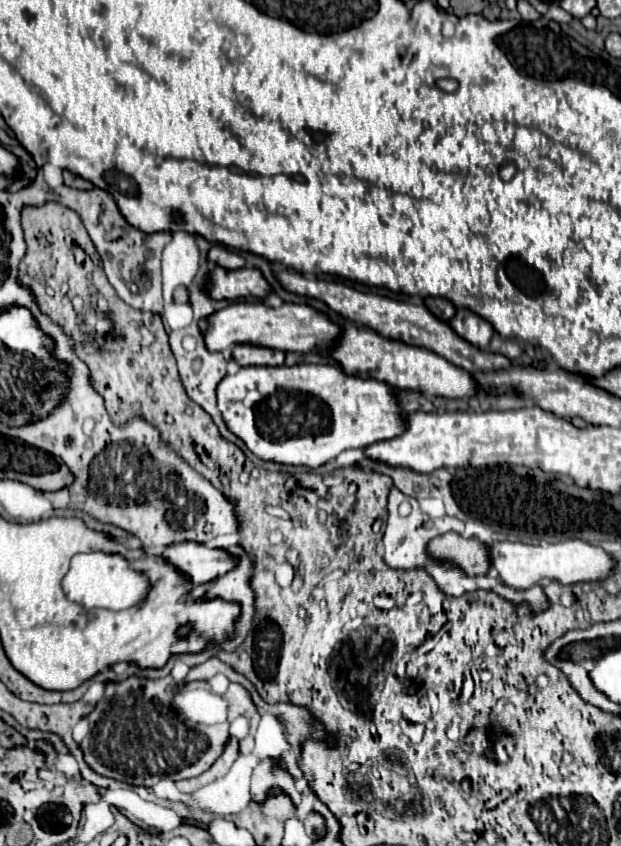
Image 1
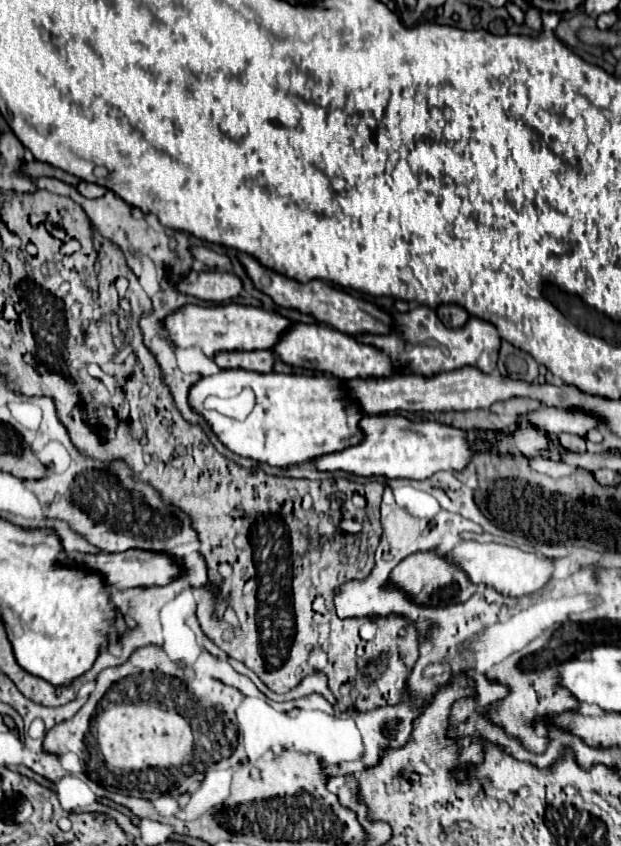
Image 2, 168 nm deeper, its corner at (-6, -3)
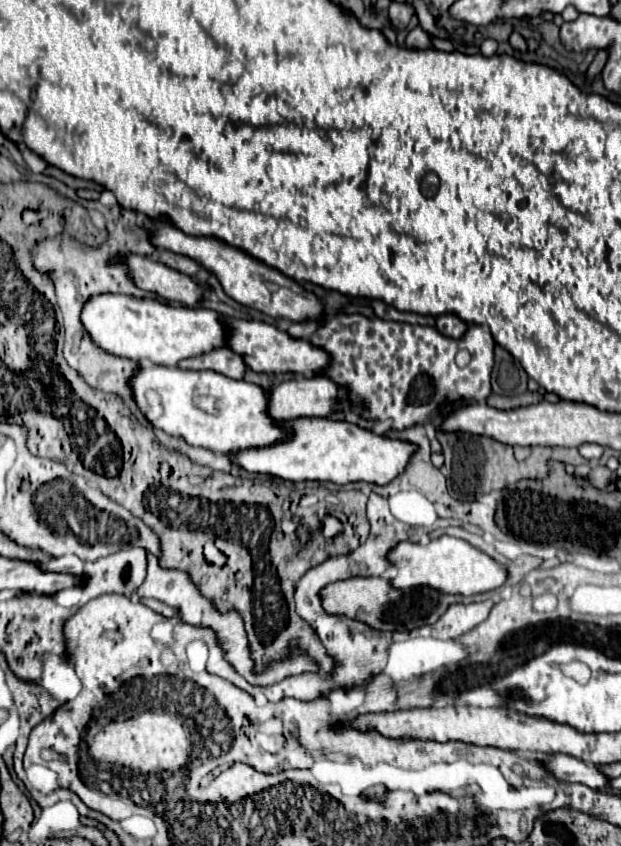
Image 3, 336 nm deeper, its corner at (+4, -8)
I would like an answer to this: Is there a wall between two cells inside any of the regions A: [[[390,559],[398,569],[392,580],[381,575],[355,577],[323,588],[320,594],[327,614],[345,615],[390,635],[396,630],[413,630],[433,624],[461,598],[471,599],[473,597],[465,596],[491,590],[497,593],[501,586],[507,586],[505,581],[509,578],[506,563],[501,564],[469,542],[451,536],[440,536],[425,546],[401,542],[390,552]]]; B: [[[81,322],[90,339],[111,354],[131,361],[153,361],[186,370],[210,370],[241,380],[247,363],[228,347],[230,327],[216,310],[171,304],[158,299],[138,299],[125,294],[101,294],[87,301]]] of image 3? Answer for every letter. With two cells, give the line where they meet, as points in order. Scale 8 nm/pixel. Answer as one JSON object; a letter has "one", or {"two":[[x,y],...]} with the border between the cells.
{"A":{"two":[[390,580],[390,583],[395,588],[426,585],[447,593],[458,594],[461,597]]},"B":{"two":[[227,347],[213,349],[200,356],[187,357],[177,364]]}}

